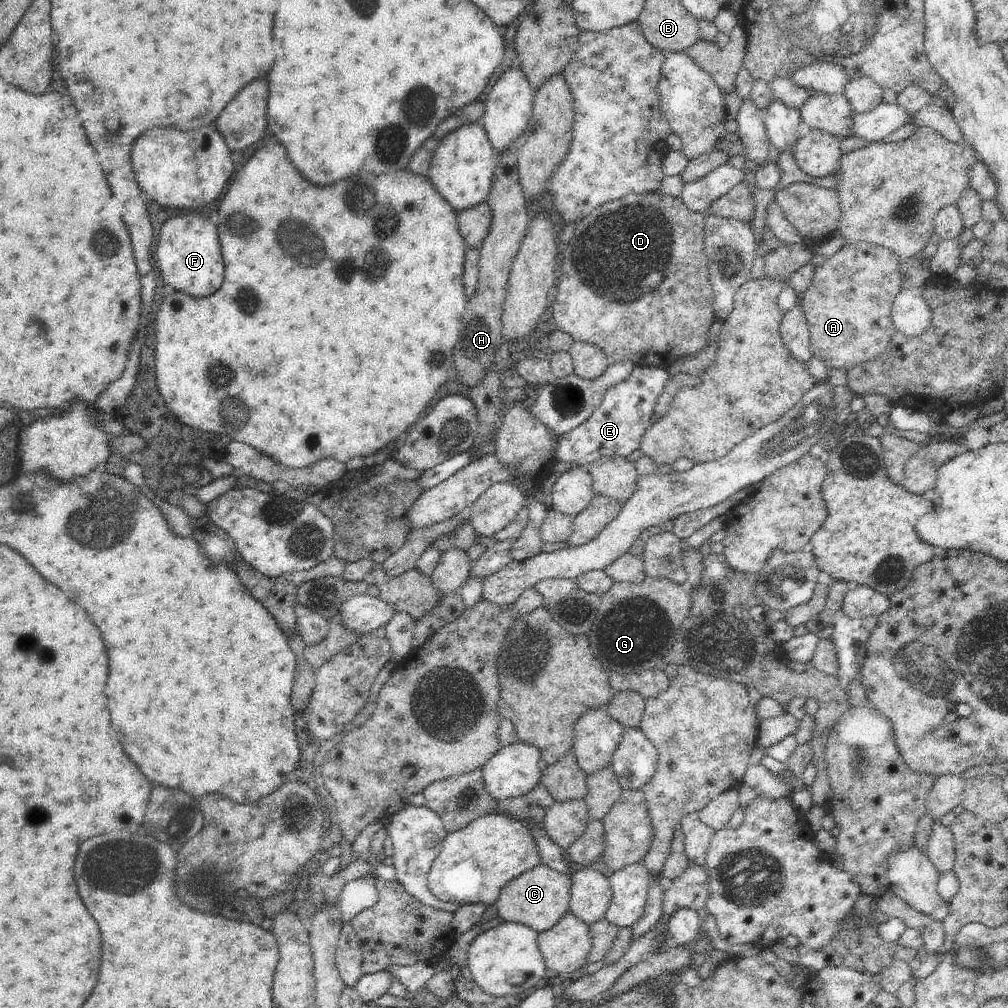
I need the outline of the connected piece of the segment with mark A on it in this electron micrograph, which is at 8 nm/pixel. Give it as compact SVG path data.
M867 242L845 244L833 257L819 260L810 286L802 293L801 305L809 326L813 356L823 360L828 370L840 368L848 372L861 362L886 352L888 343L896 332L891 319L891 308L896 295L903 288L899 273L901 260L901 256L893 250Z

